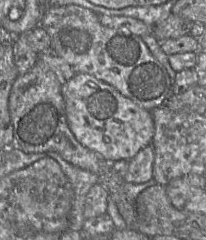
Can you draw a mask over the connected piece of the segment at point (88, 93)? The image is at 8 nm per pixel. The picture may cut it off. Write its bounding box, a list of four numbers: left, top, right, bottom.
[62,73,154,163]

